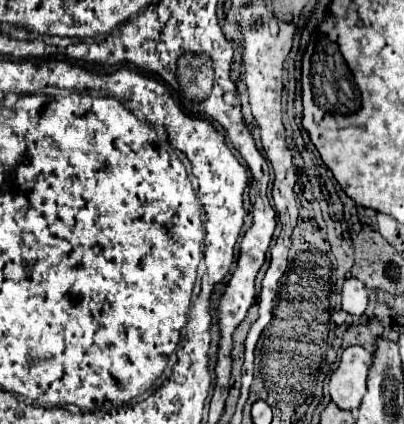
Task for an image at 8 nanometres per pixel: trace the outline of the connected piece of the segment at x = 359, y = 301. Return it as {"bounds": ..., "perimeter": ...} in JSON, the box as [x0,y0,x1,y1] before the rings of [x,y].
{"bounds":[342,278,368,316],"perimeter":[[[346,278],[342,286],[342,310],[346,310],[352,316],[362,316],[368,306],[368,294],[360,280]]]}

